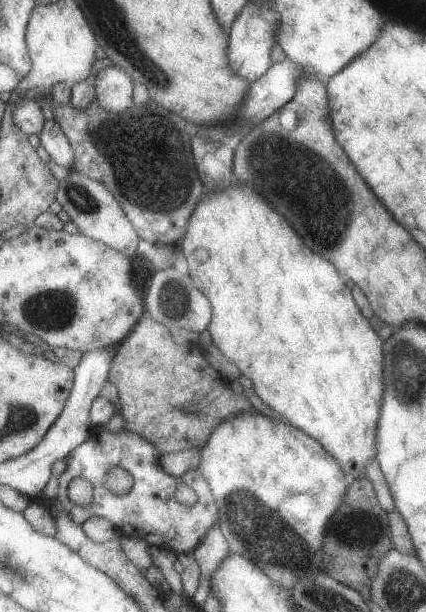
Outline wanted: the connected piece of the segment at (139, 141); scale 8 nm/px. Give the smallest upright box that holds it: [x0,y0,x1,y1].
[55,98,209,243]

